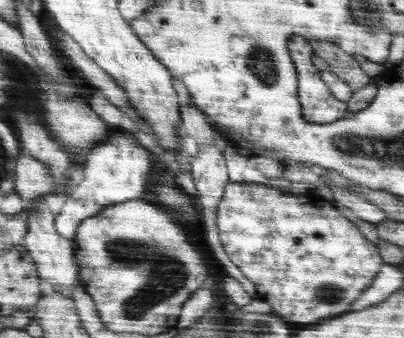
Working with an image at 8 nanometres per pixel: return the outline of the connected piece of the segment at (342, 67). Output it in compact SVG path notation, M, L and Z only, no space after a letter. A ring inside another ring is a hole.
M308 39L308 42L312 44L314 53L329 64L328 70L348 83L353 91L364 88L371 82L370 76L364 73L354 56L345 53L335 42L315 39Z

